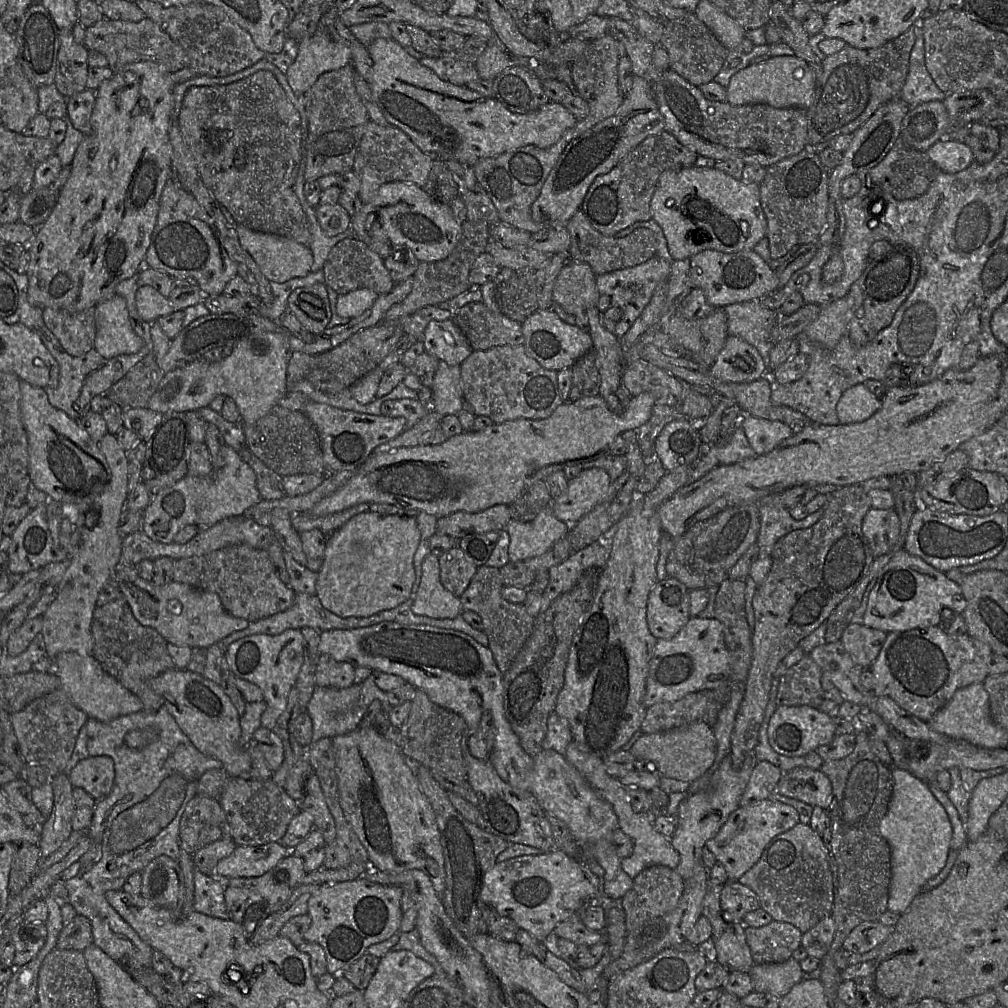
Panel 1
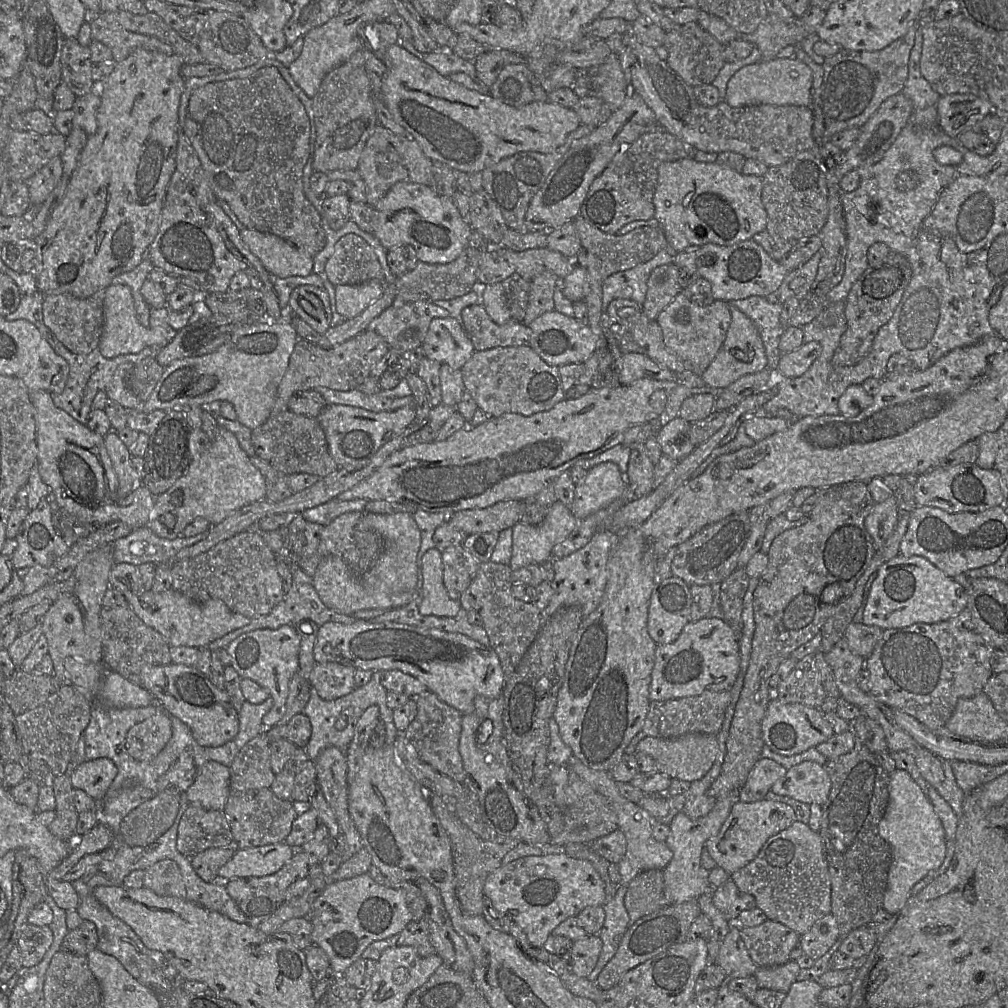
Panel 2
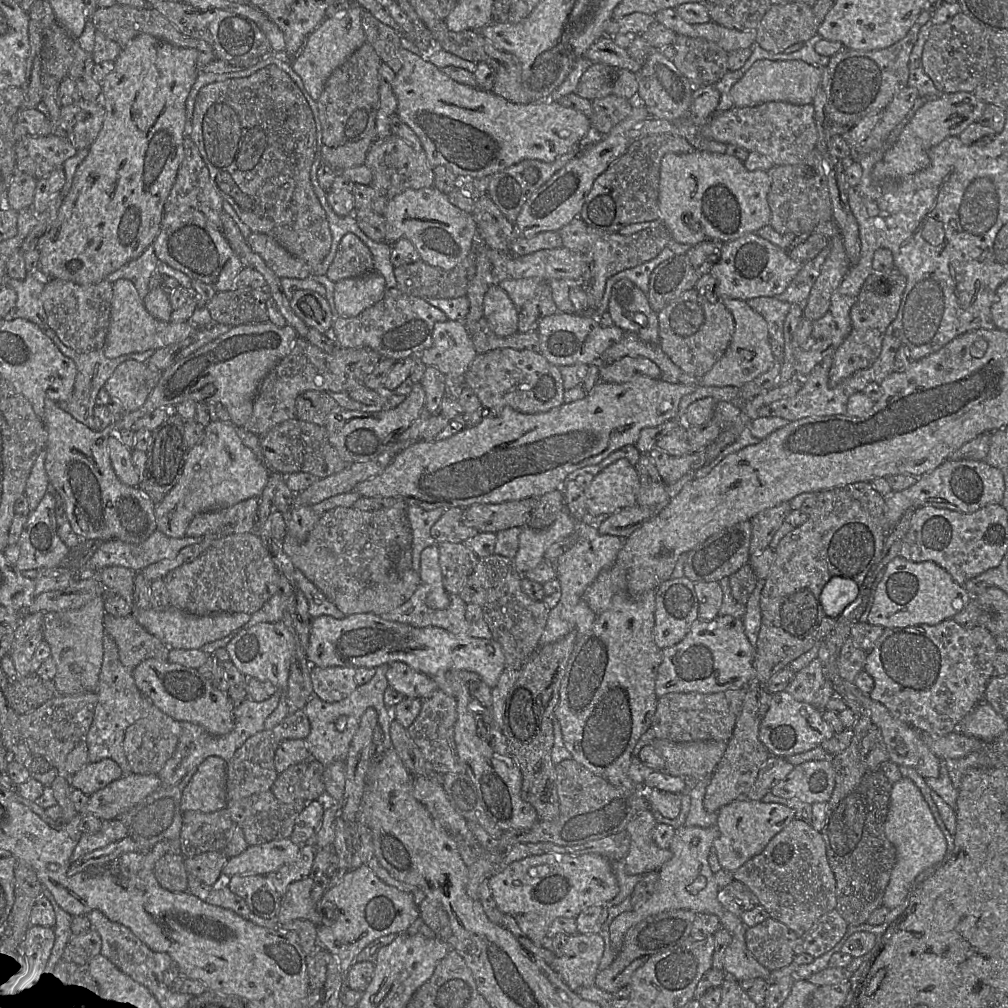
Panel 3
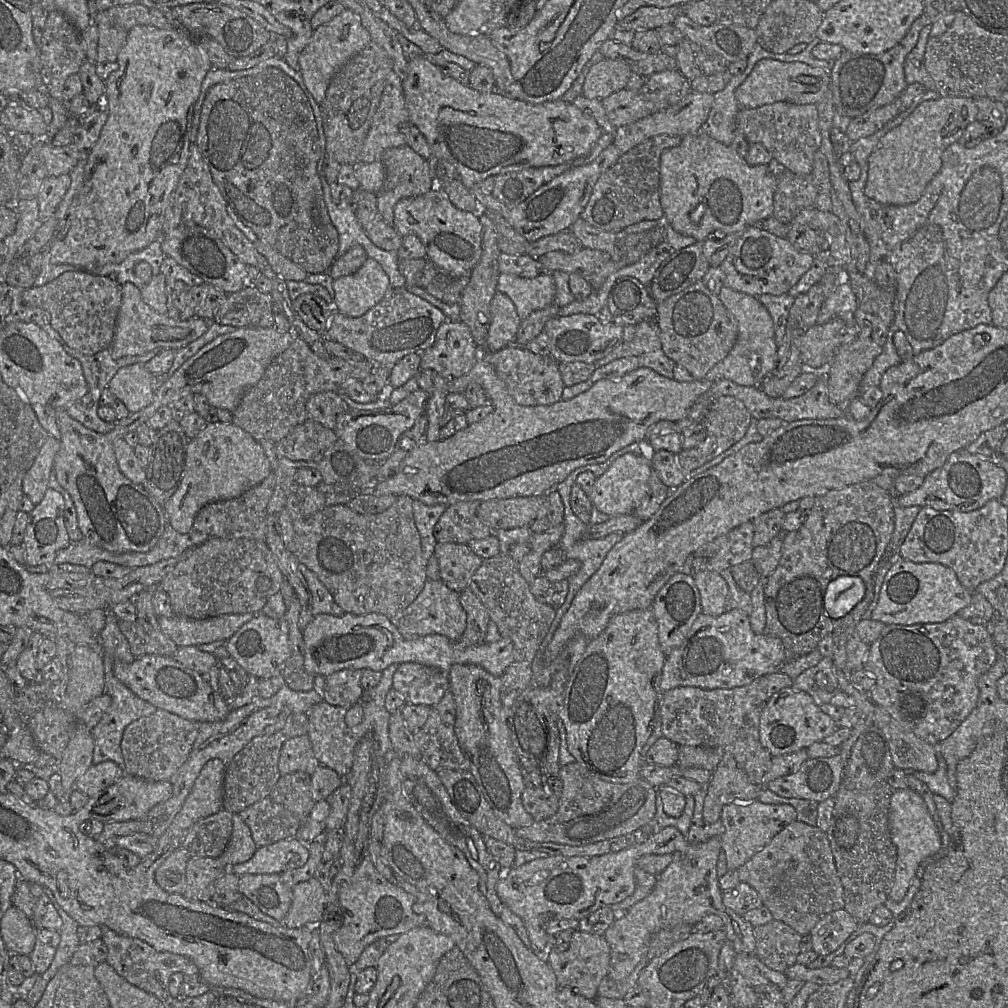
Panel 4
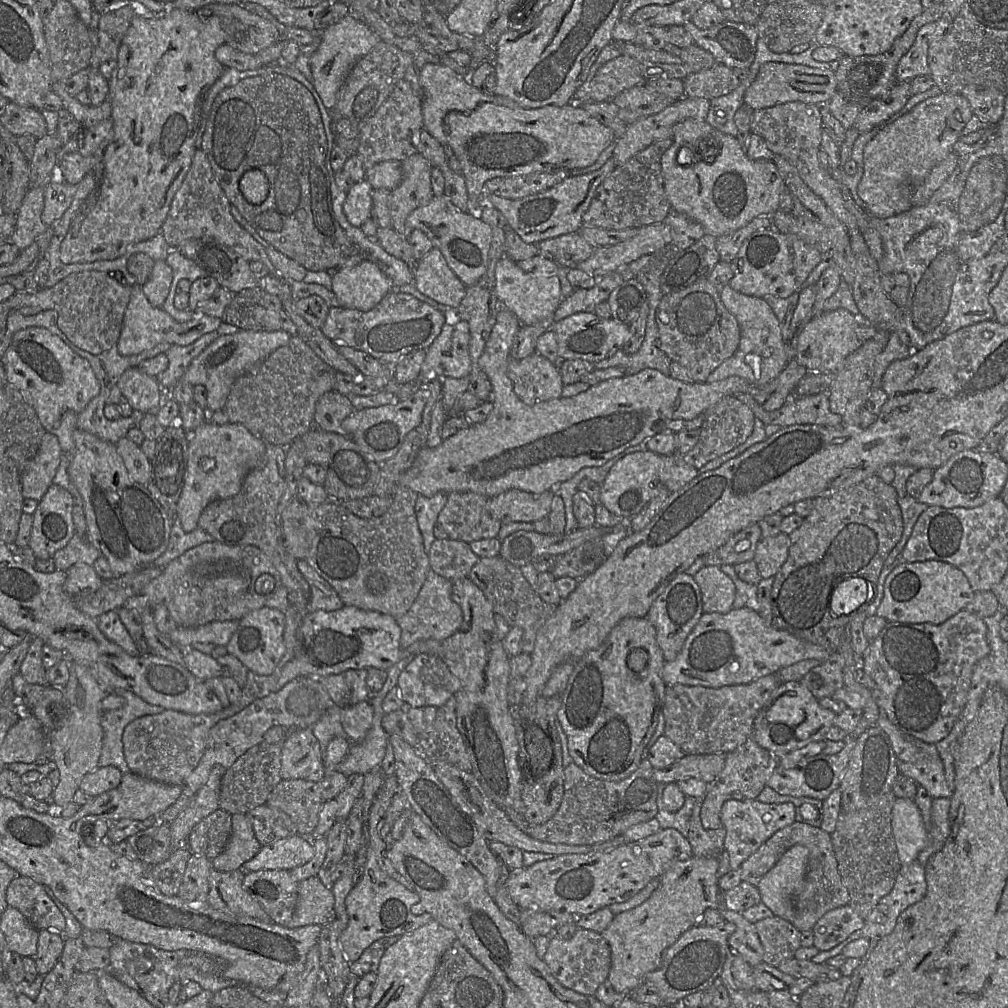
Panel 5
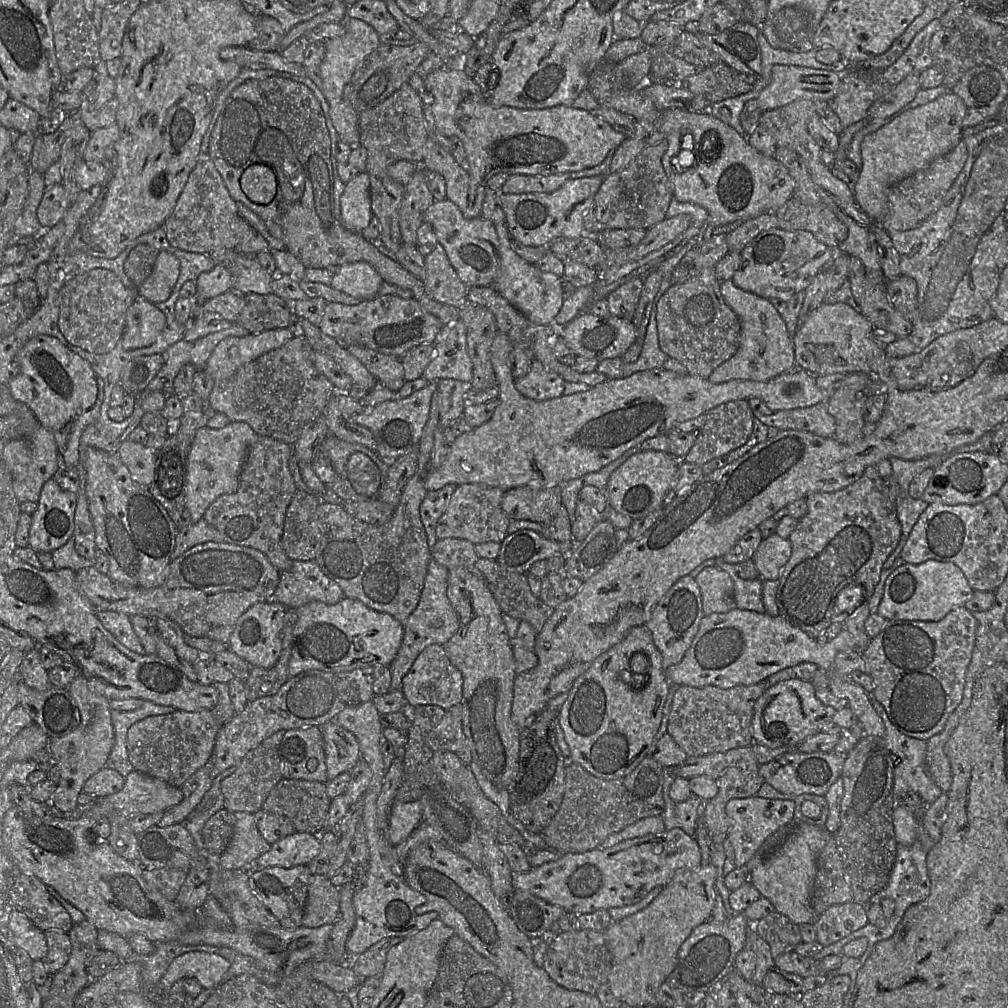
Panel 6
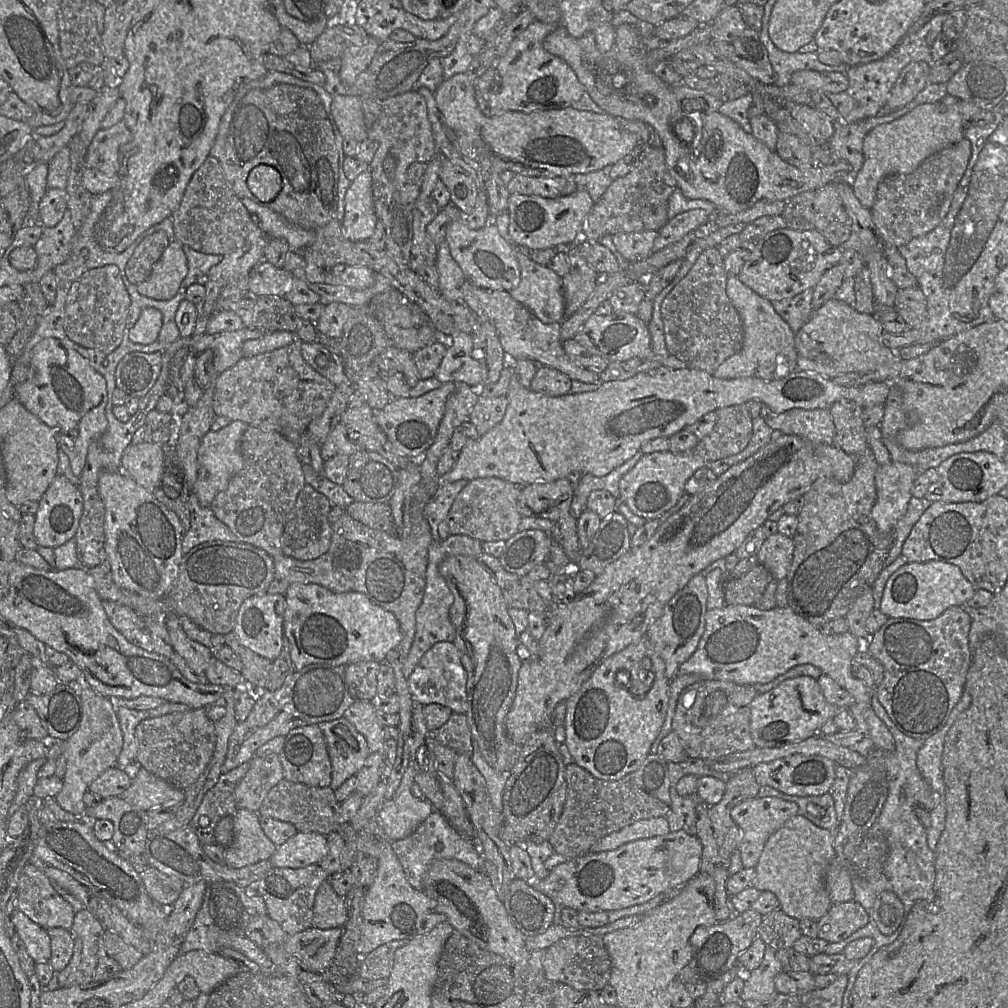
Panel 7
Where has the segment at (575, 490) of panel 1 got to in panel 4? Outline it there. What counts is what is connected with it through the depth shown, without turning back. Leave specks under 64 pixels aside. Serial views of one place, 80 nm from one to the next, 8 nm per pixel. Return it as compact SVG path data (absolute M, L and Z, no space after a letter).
M626 453L617 458L601 476L596 478L589 498L595 508L610 517L632 513L648 492L653 470L649 454Z

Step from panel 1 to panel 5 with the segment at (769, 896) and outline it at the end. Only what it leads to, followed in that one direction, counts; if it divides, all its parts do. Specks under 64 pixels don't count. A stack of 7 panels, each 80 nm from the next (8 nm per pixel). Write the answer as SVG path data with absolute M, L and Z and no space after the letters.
M803 822L783 827L766 840L741 865L742 881L757 887L761 878L778 862L782 855L794 845L804 845L809 850L808 863L801 889L795 896L795 916L792 925L800 932L812 930L816 922L828 911L848 905L850 897L838 871L831 834Z

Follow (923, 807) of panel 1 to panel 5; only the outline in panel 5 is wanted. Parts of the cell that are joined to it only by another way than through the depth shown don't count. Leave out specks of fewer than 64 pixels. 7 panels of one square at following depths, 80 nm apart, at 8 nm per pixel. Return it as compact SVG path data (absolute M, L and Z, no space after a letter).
M909 798L895 799L892 807L891 826L900 865L905 866L917 860L919 853L928 846L929 836L914 800Z

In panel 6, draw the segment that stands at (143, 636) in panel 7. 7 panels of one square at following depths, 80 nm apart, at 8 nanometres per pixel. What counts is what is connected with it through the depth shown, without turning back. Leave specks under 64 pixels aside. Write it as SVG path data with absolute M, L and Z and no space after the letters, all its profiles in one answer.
M106 610L98 611L97 616L103 627L122 645L137 654L146 654L144 647L133 630L129 615Z

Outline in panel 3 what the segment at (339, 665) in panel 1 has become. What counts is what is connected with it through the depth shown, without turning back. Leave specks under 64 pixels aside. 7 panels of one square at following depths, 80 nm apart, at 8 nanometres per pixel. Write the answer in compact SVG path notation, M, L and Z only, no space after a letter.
M311 666L313 692L326 702L338 702L348 697L357 687L354 667Z

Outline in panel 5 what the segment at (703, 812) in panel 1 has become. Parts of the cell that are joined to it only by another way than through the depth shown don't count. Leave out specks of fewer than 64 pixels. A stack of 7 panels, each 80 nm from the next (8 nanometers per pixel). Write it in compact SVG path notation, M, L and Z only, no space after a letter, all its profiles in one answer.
M693 855L687 860L675 863L659 878L659 887L645 902L614 916L611 924L600 933L610 947L611 968L607 980L616 992L631 993L644 983L646 976L660 966L665 950L673 945L683 933L697 925L707 909L718 909L726 922L735 925L735 931L729 937L728 944L736 955L741 956L751 967L763 962L764 950L755 925L745 919L741 913L729 910L721 903L718 868L718 857L697 857Z

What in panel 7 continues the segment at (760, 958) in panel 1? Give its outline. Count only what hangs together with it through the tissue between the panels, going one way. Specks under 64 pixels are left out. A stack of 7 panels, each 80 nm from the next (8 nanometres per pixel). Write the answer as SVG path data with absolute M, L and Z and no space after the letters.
M776 910L763 916L757 937L777 951L792 948L801 936L799 921L781 910Z

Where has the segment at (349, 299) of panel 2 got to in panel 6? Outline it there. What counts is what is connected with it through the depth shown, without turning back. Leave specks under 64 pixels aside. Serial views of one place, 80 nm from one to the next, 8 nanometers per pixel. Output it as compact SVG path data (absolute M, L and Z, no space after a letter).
M360 261L341 265L332 276L331 287L366 301L378 296L383 282L383 278L370 264Z

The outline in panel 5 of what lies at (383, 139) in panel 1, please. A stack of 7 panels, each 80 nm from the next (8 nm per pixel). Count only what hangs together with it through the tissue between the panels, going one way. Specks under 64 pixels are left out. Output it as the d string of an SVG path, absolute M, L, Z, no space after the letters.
M420 153L402 161L402 179L391 191L389 210L393 229L406 237L412 230L406 225L409 214L429 203L434 196L430 180L431 169L429 161Z

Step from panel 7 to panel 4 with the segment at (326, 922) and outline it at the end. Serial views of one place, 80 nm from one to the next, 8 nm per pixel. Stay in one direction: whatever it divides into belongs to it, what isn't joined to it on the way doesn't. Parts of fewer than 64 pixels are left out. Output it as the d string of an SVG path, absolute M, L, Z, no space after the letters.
M314 877L297 883L291 889L292 902L281 921L282 925L287 928L313 926L318 929L326 905L327 891Z

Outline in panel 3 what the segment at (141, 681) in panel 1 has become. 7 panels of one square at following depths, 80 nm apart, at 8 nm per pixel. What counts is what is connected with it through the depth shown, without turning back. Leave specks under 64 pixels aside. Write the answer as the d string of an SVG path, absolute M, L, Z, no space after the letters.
M106 613L103 625L117 645L121 663L130 671L149 658L168 660L170 648L144 629L132 614L116 617Z

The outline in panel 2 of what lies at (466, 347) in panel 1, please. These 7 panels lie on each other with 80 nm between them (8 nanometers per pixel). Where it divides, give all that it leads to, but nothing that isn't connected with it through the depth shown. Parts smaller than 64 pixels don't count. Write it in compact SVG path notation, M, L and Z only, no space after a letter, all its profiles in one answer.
M451 316L431 321L422 347L423 357L457 370L461 370L475 351L460 320Z

